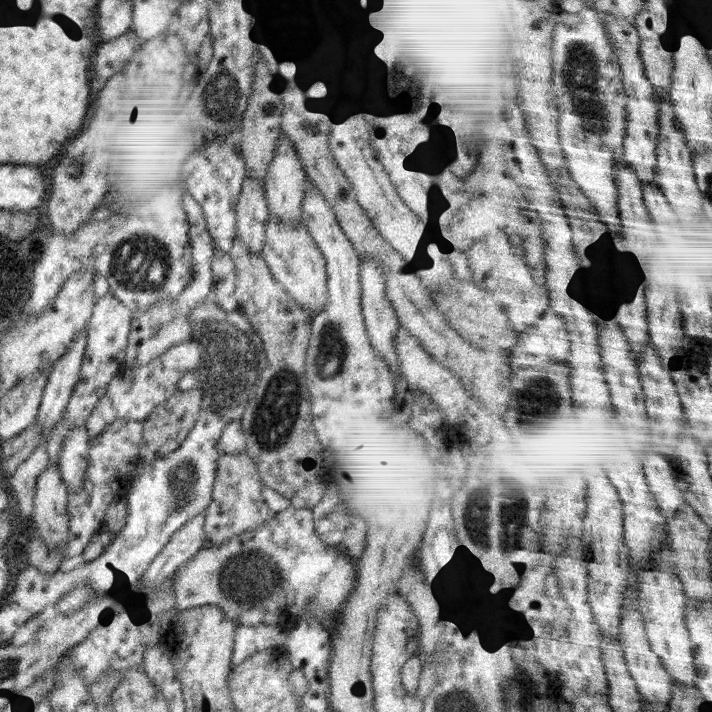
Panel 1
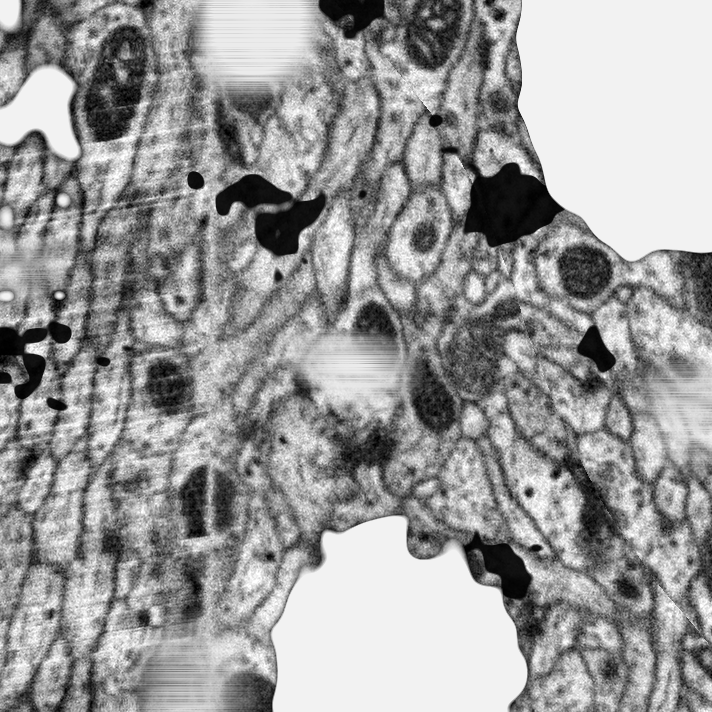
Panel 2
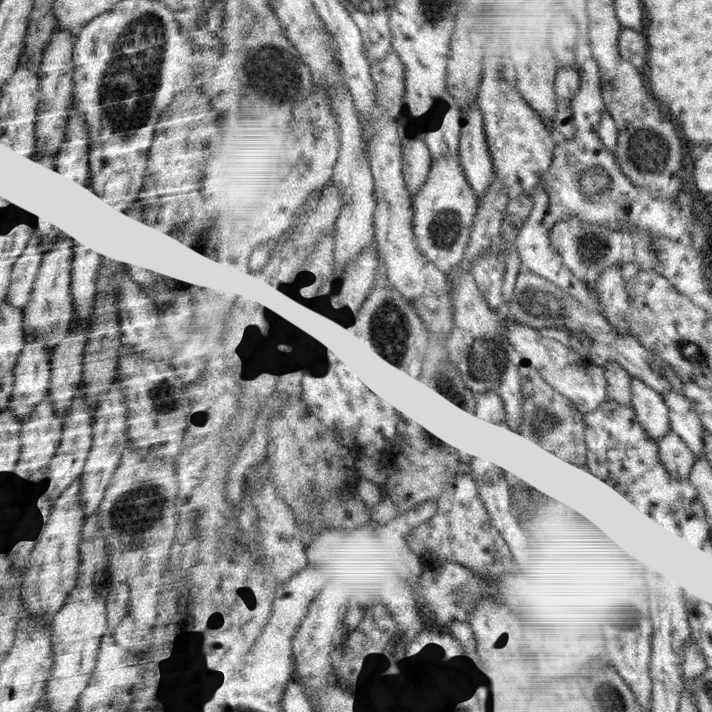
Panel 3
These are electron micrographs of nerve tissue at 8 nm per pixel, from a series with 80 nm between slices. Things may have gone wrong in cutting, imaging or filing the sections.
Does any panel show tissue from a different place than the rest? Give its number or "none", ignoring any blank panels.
none

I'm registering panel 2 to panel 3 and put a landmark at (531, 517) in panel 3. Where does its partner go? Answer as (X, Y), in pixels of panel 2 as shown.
(532, 490)

